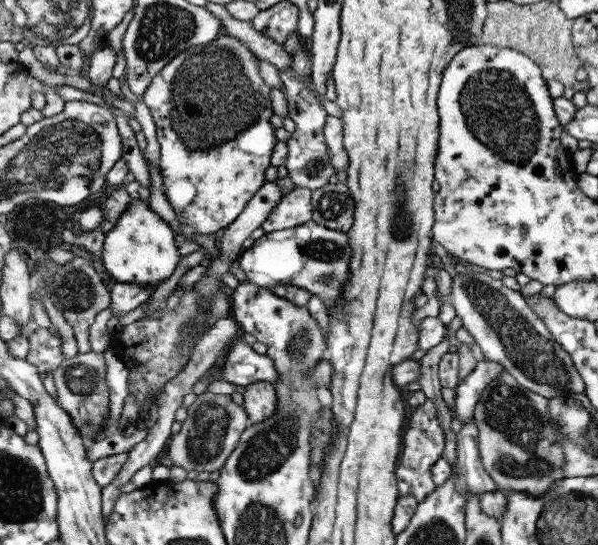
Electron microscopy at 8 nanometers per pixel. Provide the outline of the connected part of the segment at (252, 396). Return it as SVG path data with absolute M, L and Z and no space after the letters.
M267 380L250 383L242 392L243 407L253 423L260 423L274 416L279 410L279 394L276 386Z

